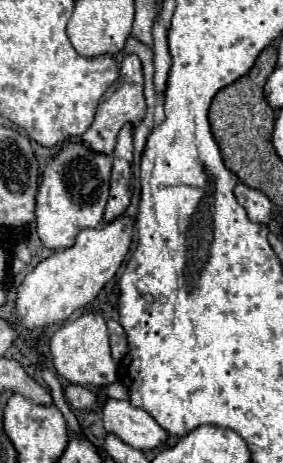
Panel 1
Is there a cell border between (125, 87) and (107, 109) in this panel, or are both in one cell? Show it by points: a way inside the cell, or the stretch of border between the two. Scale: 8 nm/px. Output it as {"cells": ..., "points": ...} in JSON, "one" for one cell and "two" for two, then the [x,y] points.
{"cells":"one","points":[[114,98]]}

